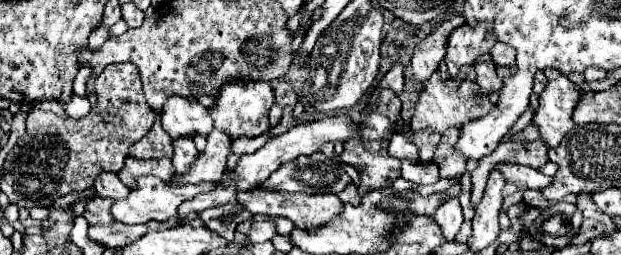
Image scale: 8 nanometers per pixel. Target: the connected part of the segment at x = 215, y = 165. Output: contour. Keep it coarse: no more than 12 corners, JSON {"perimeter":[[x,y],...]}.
{"perimeter":[[211,131],[207,147],[185,175],[169,183],[219,181],[233,139]]}

